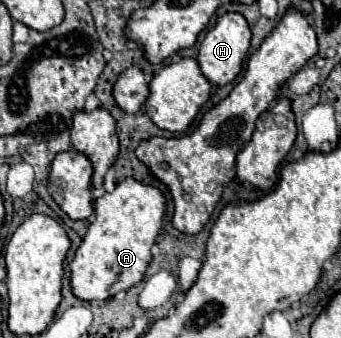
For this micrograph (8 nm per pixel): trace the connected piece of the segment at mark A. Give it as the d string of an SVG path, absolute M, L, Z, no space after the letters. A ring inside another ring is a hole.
M125 179L117 183L111 193L93 201L95 219L69 261L71 271L71 291L77 299L93 303L107 301L119 291L131 289L145 277L147 265L151 261L151 247L155 245L157 233L163 225L165 201L157 187L147 187L135 179Z

